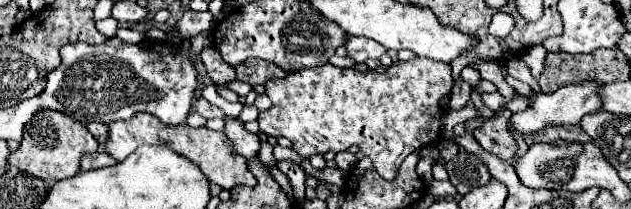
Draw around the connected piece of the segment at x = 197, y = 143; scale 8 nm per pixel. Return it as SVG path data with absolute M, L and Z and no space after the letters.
M135 114L131 120L121 120L121 122L109 124L109 138L107 138L105 148L107 148L107 154L113 156L117 162L125 160L141 144L157 144L157 146L171 148L173 152L191 160L205 174L205 178L209 182L221 186L223 190L231 190L239 184L245 184L245 186L257 184L257 180L253 178L253 174L249 172L249 168L245 164L245 158L233 150L233 144L227 140L227 136L223 132L213 132L205 126L191 128L187 124L165 126L165 124L161 124L159 118L153 118L151 114Z

